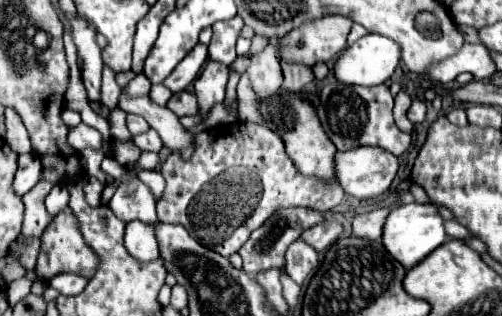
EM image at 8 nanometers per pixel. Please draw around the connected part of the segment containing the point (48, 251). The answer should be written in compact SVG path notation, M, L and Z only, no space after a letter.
M66 207L64 211L60 211L54 221L46 227L44 235L42 235L42 251L38 255L38 263L36 263L36 271L38 271L38 279L40 281L50 281L54 275L62 273L62 271L74 271L74 273L82 273L84 277L92 277L98 269L98 261L96 261L96 253L92 251L92 247L84 241L80 229L78 229L78 219L74 217L72 209Z

